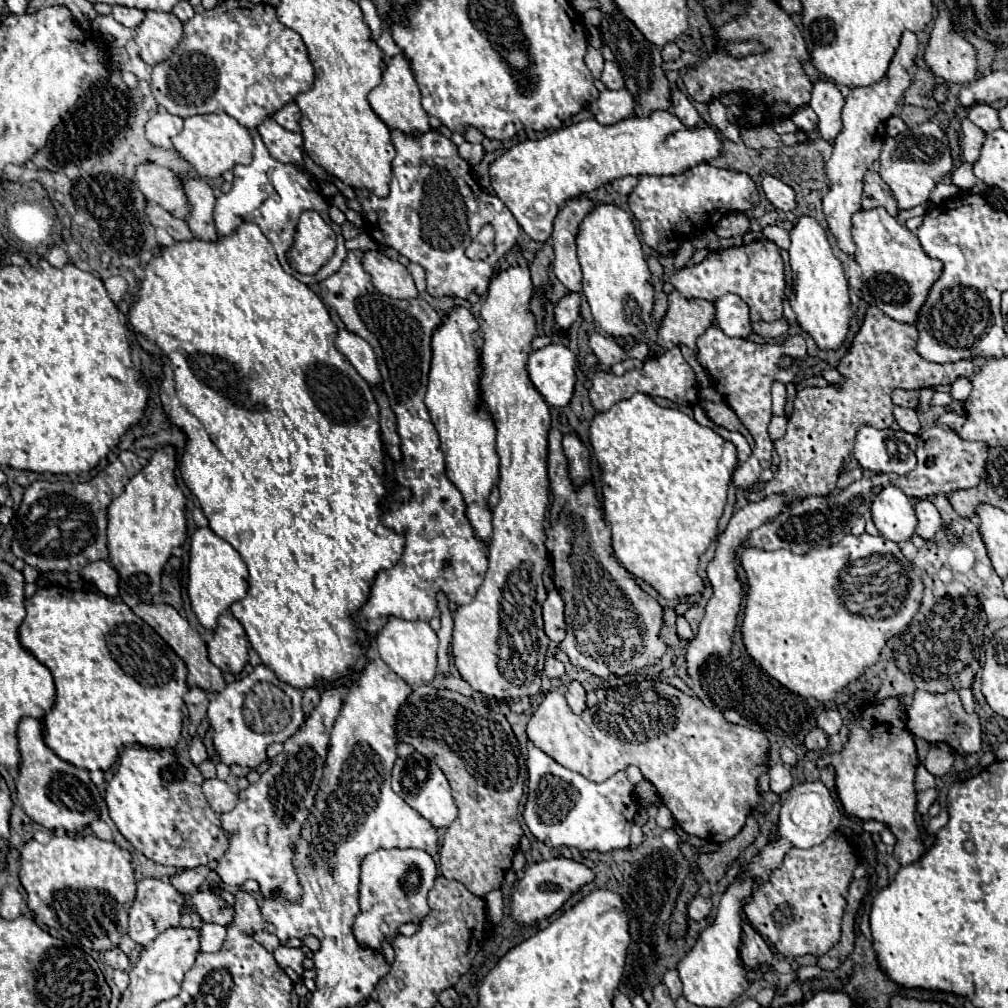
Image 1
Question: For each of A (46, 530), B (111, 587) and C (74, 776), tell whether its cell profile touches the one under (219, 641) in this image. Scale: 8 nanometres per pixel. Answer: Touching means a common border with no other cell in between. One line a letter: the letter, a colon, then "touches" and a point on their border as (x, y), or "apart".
A: apart
B: apart
C: apart

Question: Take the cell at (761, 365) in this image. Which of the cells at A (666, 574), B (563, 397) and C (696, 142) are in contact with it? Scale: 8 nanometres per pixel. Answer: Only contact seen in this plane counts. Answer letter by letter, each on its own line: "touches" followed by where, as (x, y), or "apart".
A: touches (733, 471)
B: apart
C: apart

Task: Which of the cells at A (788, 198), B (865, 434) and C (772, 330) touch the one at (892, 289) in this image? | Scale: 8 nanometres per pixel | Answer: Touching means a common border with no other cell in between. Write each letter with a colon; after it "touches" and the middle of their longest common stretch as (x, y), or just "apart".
A: apart
B: apart
C: apart

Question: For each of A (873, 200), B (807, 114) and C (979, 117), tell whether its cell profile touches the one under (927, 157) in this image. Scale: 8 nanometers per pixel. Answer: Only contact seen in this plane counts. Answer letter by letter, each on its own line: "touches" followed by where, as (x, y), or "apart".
A: touches (889, 188)
B: apart
C: apart

